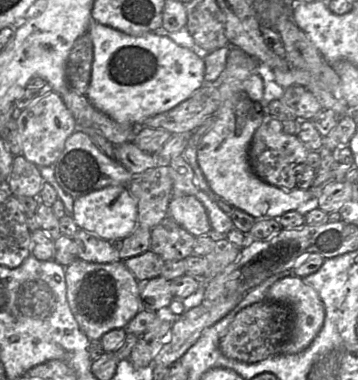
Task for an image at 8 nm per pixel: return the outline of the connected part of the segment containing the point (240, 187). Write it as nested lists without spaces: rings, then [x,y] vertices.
[[[258,63],[256,70],[240,66],[226,66],[215,84],[220,92],[220,105],[216,110],[216,120],[197,145],[198,164],[212,191],[234,208],[247,212],[255,219],[277,219],[288,211],[303,211],[313,199],[311,190],[303,190],[297,187],[283,189],[268,184],[256,175],[250,165],[249,146],[266,113],[266,101],[263,98],[264,81],[258,73]]]

